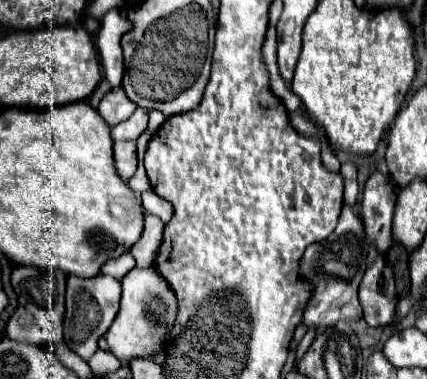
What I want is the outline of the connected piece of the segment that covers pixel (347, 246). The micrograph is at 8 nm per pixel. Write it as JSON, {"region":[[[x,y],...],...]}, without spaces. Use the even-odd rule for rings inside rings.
{"region":[[[344,206],[336,230],[326,240],[310,244],[300,262],[300,280],[312,284],[310,300],[302,316],[302,324],[306,328],[326,328],[334,326],[340,320],[362,318],[362,308],[358,304],[358,288],[366,270],[368,250],[370,246],[360,218],[350,206]],[[350,302],[356,302],[356,310],[354,306],[350,306]]]}

